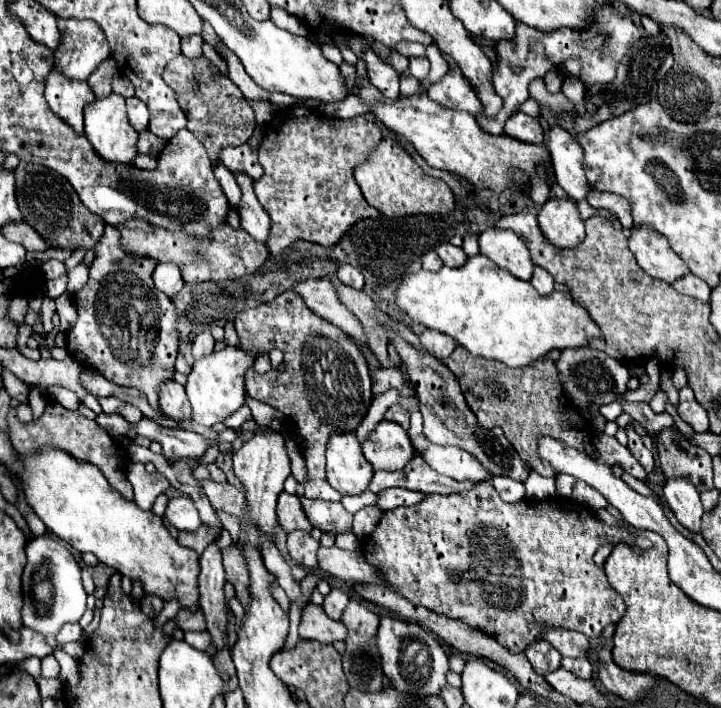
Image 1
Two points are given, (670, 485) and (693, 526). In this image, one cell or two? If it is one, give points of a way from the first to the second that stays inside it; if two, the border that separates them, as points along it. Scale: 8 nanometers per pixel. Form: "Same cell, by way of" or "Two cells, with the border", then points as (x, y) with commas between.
Same cell, by way of (682, 495), (692, 526)

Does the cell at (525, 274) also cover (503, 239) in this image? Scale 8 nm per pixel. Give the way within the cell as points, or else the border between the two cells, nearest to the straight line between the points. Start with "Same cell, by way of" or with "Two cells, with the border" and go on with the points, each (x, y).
Same cell, by way of (520, 269)

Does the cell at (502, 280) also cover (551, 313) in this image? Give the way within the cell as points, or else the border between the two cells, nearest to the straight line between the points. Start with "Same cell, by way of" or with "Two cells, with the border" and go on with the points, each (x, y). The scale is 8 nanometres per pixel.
Same cell, by way of (524, 306)

